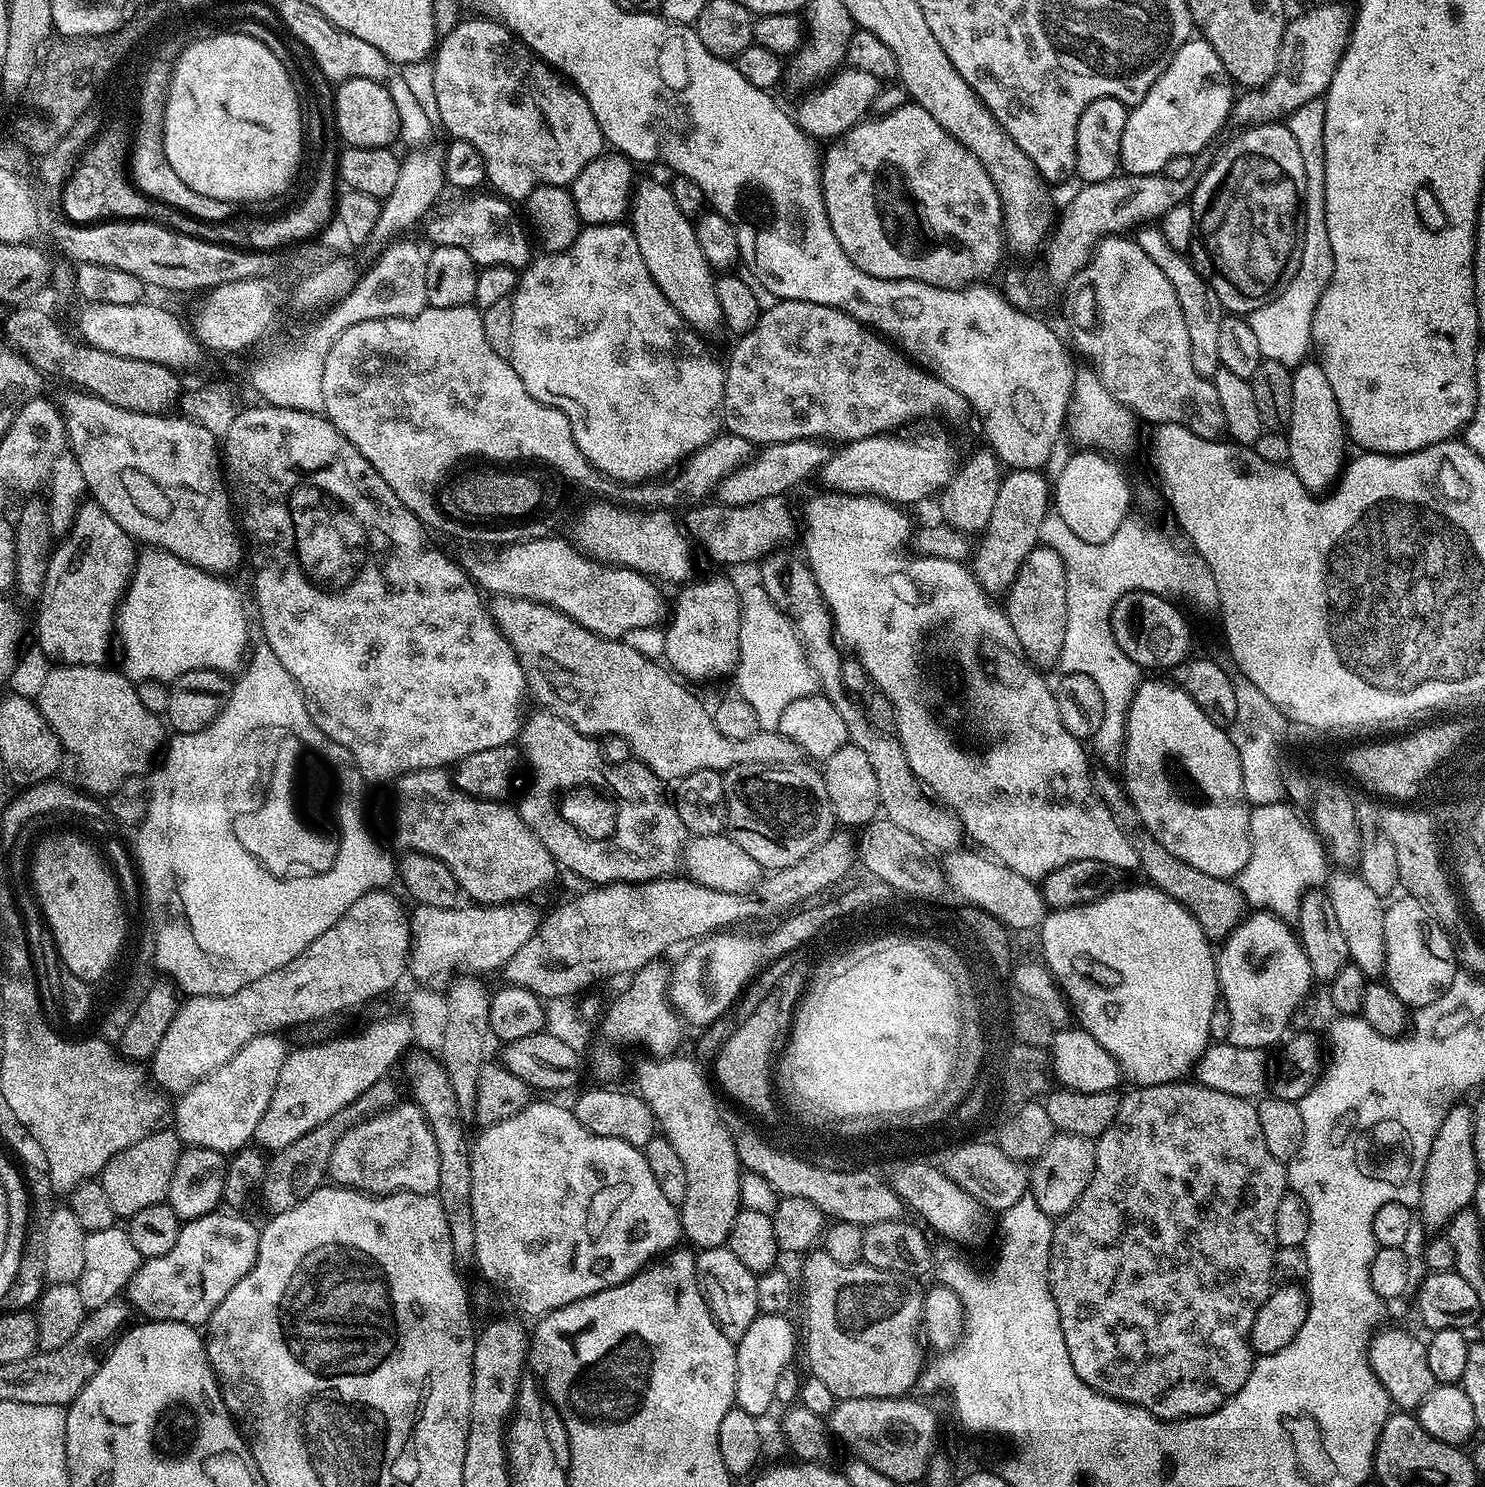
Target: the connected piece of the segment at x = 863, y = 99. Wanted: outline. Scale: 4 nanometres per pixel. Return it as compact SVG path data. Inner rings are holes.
M845 67L805 95L809 96L794 111L796 125L817 142L831 142L860 123L865 113L871 109L874 94L881 86L881 81L876 80L874 74Z

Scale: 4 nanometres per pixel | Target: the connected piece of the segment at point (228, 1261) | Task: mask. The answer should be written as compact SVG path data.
M217 1210L197 1220L181 1223L178 1242L174 1242L174 1247L167 1254L162 1254L162 1258L150 1258L141 1263L126 1289L127 1301L135 1311L137 1308L144 1315L141 1317L149 1321L169 1320L193 1326L207 1325L222 1298L226 1298L226 1294L230 1294L230 1290L234 1290L234 1286L246 1278L258 1258L260 1228L252 1225L244 1216L231 1216L224 1211Z

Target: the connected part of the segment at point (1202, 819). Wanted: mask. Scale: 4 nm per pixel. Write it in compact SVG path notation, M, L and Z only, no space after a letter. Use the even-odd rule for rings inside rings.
M1145 679L1134 694L1134 702L1128 711L1128 733L1124 739L1124 759L1122 761L1124 790L1128 794L1128 799L1138 810L1138 818L1144 825L1144 829L1150 834L1154 834L1154 838L1158 838L1158 842L1162 842L1162 846L1166 846L1166 850L1170 850L1170 854L1174 854L1174 858L1182 858L1182 862L1186 862L1186 866L1194 866L1194 870L1198 870L1202 874L1210 874L1219 880L1235 878L1242 870L1242 866L1246 866L1246 858L1250 858L1250 846L1252 845L1250 822L1248 821L1250 805L1244 799L1242 790L1242 762L1238 762L1238 750L1234 750L1234 742L1230 742L1227 731L1210 718L1206 718L1206 714L1198 706L1198 702L1194 702L1194 698L1190 698L1190 694L1186 694L1175 683L1165 680Z

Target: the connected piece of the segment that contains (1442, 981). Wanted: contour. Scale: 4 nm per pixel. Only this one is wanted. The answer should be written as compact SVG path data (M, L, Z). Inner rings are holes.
M1405 895L1403 899L1393 899L1393 904L1387 905L1384 914L1386 966L1383 979L1409 1009L1415 1010L1442 998L1450 982L1454 982L1458 975L1458 965L1452 941L1435 916L1415 897Z

